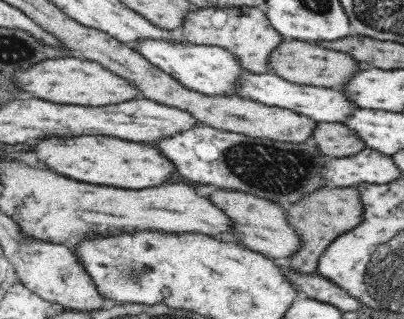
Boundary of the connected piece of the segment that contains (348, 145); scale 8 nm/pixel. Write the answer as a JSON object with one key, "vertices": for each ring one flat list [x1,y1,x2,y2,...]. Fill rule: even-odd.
{"vertices":[[318,123,312,141,331,158,358,155,366,146,361,137,343,123]]}

